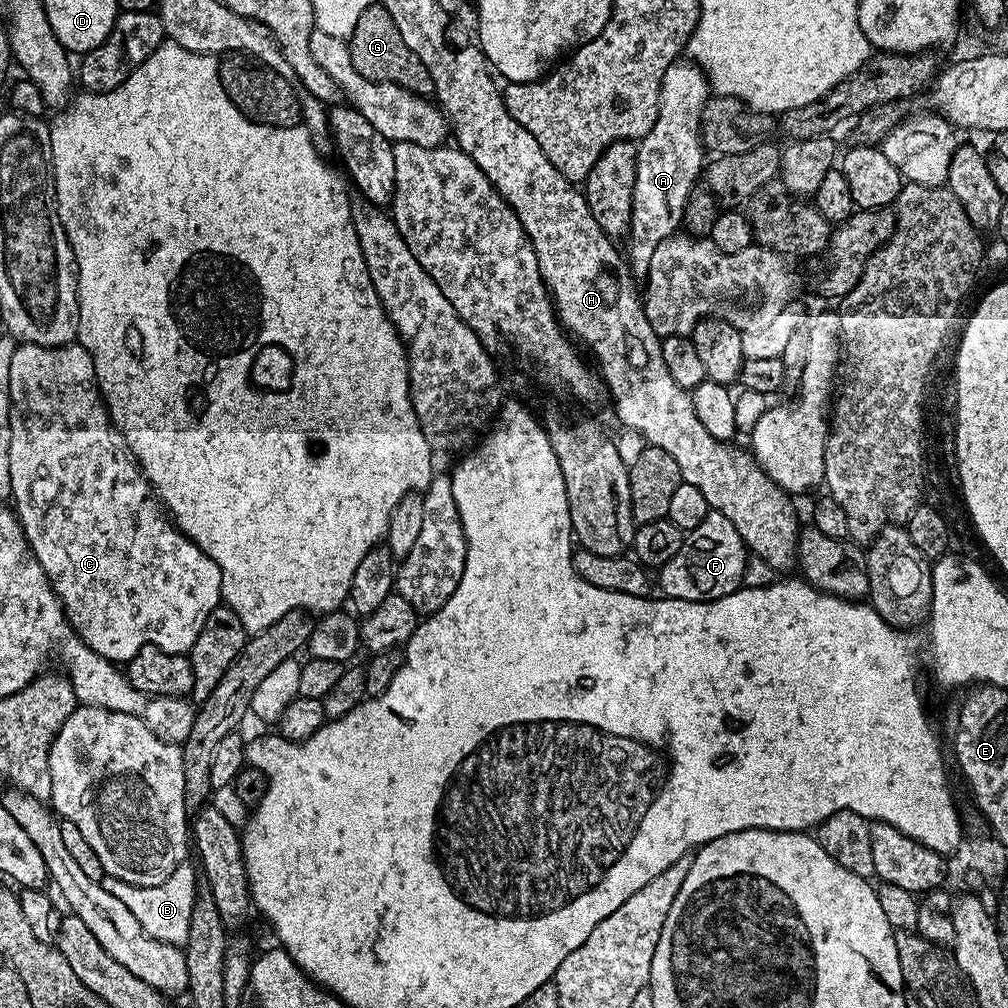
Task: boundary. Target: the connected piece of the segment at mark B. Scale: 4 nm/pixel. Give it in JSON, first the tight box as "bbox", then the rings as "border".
{"bbox":[100,862,198,946],"border":[[[188,862],[180,864],[178,870],[174,870],[174,874],[170,874],[170,878],[166,878],[166,882],[162,882],[162,886],[138,887],[109,875],[105,875],[100,883],[104,890],[114,894],[130,910],[131,914],[138,918],[145,930],[154,939],[184,946],[188,943],[190,916],[194,910],[198,891],[198,885],[196,885],[198,872],[197,869],[195,872],[190,865],[191,863]]]}

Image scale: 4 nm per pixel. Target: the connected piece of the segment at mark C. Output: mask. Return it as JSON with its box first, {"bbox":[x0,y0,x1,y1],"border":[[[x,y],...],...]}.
{"bbox":[10,342,224,662],"border":[[[79,342],[64,344],[60,348],[47,348],[37,344],[17,343],[14,358],[10,361],[10,493],[11,499],[16,499],[14,511],[20,520],[24,537],[36,555],[36,561],[48,575],[56,596],[64,606],[68,621],[72,623],[80,639],[90,646],[102,658],[113,662],[127,662],[142,650],[142,646],[153,644],[167,652],[187,654],[192,651],[194,638],[202,634],[202,625],[210,618],[210,610],[221,607],[222,597],[220,587],[224,575],[220,567],[194,543],[189,536],[184,535],[172,523],[155,495],[150,494],[150,485],[139,464],[124,444],[124,439],[117,432],[108,418],[108,407],[104,405],[104,396],[96,381],[94,358]]]}

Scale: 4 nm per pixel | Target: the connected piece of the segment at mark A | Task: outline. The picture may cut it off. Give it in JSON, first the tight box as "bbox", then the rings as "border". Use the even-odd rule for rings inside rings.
{"bbox":[626,64,710,278],"border":[[[671,64],[666,74],[662,74],[658,118],[654,118],[650,134],[638,141],[630,233],[632,245],[628,252],[626,248],[627,263],[636,278],[647,277],[650,258],[654,258],[654,250],[658,250],[658,242],[675,236],[681,227],[687,196],[697,187],[699,180],[696,179],[699,176],[701,179],[706,164],[704,145],[700,143],[700,115],[704,103],[710,99],[710,89],[707,79],[695,67],[685,64]]]}

